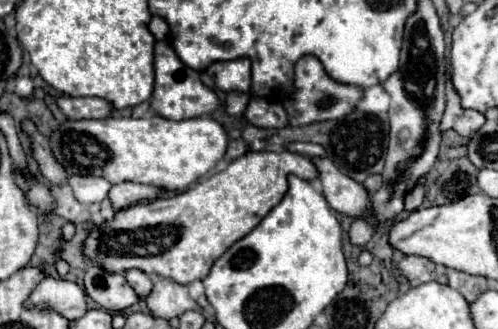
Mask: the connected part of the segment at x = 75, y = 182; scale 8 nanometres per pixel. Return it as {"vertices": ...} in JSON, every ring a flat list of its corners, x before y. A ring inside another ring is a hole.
{"vertices":[[73,176,69,180,69,186,73,188,75,198,85,206,103,202,111,190,111,184,101,176]]}

